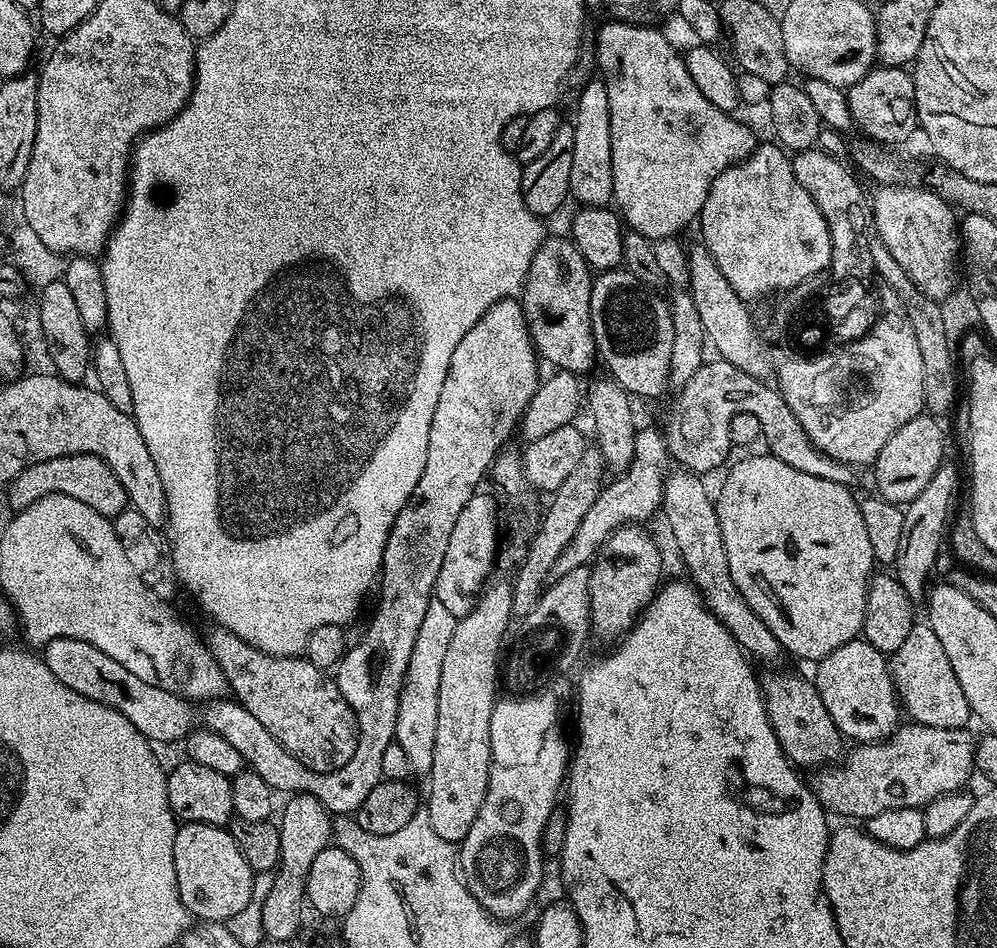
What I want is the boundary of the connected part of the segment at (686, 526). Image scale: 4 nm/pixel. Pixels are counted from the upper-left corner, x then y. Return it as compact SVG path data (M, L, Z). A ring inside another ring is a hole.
M676 470L665 479L664 502L662 512L668 515L668 528L672 531L672 540L688 567L687 575L691 583L696 585L704 604L730 630L730 634L738 642L741 650L753 661L761 660L764 666L772 666L779 656L783 657L783 646L770 634L770 626L750 610L750 602L742 598L742 590L734 582L730 574L730 562L726 562L726 546L722 542L722 526L718 522L718 514L713 497L708 497L699 475L687 470ZM692 575L692 576L691 576ZM756 659L756 660L755 660Z

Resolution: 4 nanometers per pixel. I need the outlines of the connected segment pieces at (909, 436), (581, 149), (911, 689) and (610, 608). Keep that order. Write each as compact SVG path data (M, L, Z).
M921 414L882 446L882 454L878 454L874 471L876 471L876 488L878 496L890 503L907 506L918 494L925 490L930 478L934 477L935 472L941 464L945 463L944 456L944 432L940 429L941 421L937 417Z
M603 79L592 80L576 100L576 117L570 120L574 130L574 162L570 165L568 191L577 205L585 208L607 208L613 203L614 166L610 150L610 98Z
M913 623L910 634L906 634L906 642L891 653L888 669L892 675L892 685L896 688L897 701L907 715L908 712L912 715L909 717L915 723L939 728L962 728L969 723L967 720L973 719L966 694L962 694L962 685L950 666L950 658L946 658L942 641L935 636L928 623Z
M624 525L607 539L590 566L590 628L604 640L619 641L628 635L645 608L659 591L662 556L653 538L641 525Z

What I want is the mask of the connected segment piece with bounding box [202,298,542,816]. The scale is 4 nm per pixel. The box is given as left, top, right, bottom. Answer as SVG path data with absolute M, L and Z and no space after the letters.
M509 298L494 302L470 330L466 330L466 338L458 342L454 349L454 358L450 358L450 370L446 374L446 382L442 382L442 394L438 397L438 407L434 409L434 422L430 422L430 442L426 446L426 466L422 470L422 478L418 478L418 486L414 486L414 494L402 506L398 518L394 518L394 526L386 538L384 547L384 562L378 577L378 592L380 601L376 604L376 613L372 616L372 625L364 632L364 637L347 649L340 662L334 668L334 679L338 690L343 692L350 710L356 716L358 735L354 758L333 772L315 772L305 766L301 760L294 758L246 710L232 698L221 698L215 702L203 705L203 727L212 732L222 734L226 742L231 742L242 754L245 765L270 786L273 793L297 794L308 793L318 800L329 814L344 816L355 814L366 802L366 796L382 779L382 757L386 746L393 744L396 738L395 722L398 718L400 689L404 684L404 675L410 666L411 651L414 650L415 639L422 620L426 617L427 604L431 602L438 582L438 570L442 570L442 558L446 558L446 546L450 542L450 533L454 530L454 522L458 522L458 514L462 514L466 502L477 495L480 479L489 475L496 457L500 455L504 444L517 431L527 404L537 390L542 380L536 373L538 353L528 332L528 323L524 317L524 306L519 299Z

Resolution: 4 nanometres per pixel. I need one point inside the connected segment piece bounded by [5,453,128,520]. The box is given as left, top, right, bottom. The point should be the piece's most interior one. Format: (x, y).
(85, 477)

